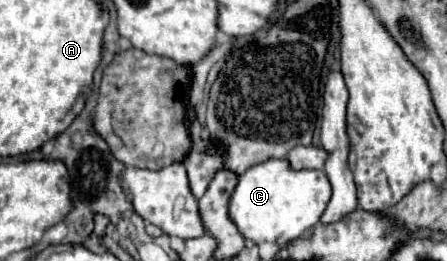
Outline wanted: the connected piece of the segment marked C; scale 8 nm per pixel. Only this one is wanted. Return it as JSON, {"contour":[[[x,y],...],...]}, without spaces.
{"contour":[[[270,159],[250,167],[238,177],[238,185],[230,197],[230,219],[244,239],[254,243],[270,241],[286,245],[320,221],[328,201],[330,183],[324,171],[290,171],[290,163],[286,163],[286,159]]]}

